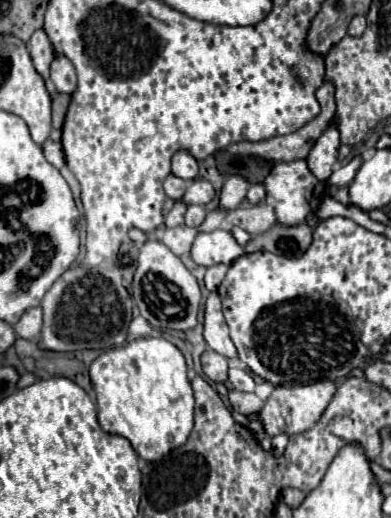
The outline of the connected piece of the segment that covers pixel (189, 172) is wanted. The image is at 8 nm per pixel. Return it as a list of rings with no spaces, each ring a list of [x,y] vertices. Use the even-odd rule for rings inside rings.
[[[179,149],[171,159],[171,171],[173,171],[173,175],[177,175],[181,179],[191,181],[199,173],[199,163],[191,153],[187,153],[185,149]]]

